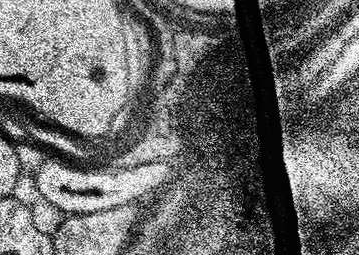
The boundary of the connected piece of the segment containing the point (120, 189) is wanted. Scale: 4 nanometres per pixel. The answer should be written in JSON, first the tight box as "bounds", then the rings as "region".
{"bounds":[33,159,162,214],"region":[[[47,159],[38,167],[37,173],[34,172],[33,178],[42,197],[64,214],[66,209],[95,213],[133,205],[133,196],[150,191],[158,184],[161,175],[162,169],[158,166],[139,167],[115,175],[87,175],[84,166],[71,167],[61,159]]]}

